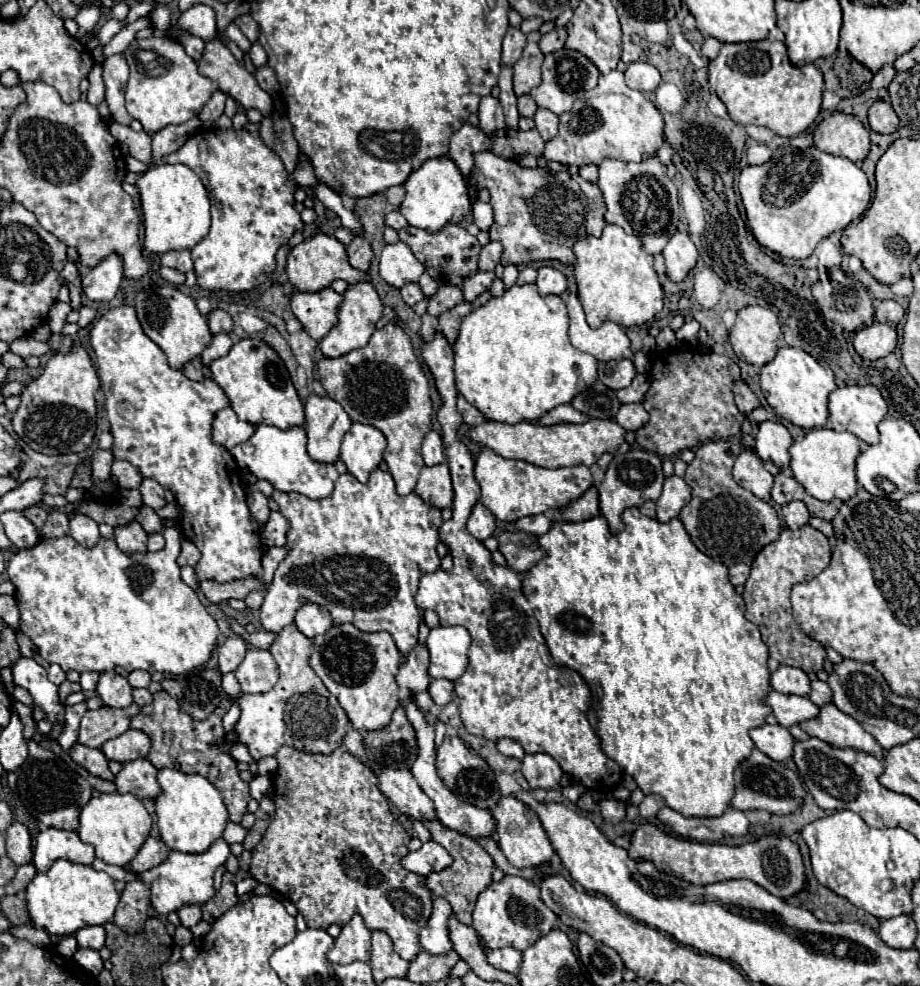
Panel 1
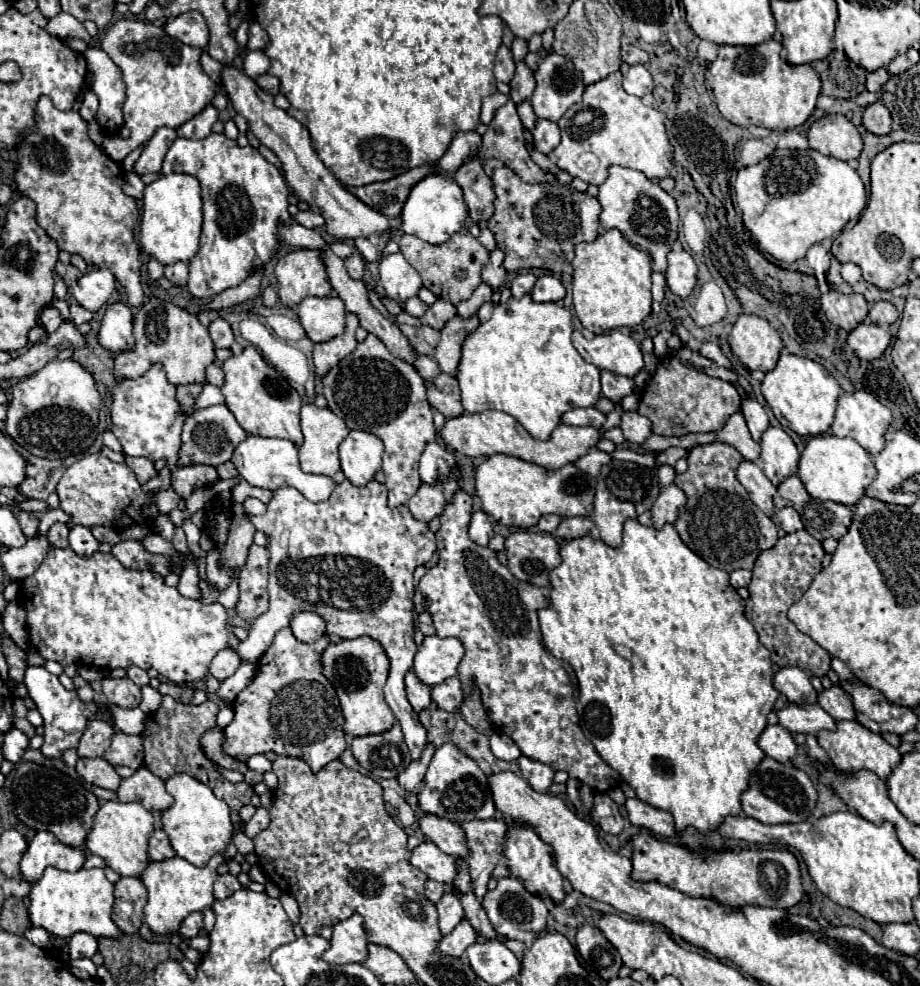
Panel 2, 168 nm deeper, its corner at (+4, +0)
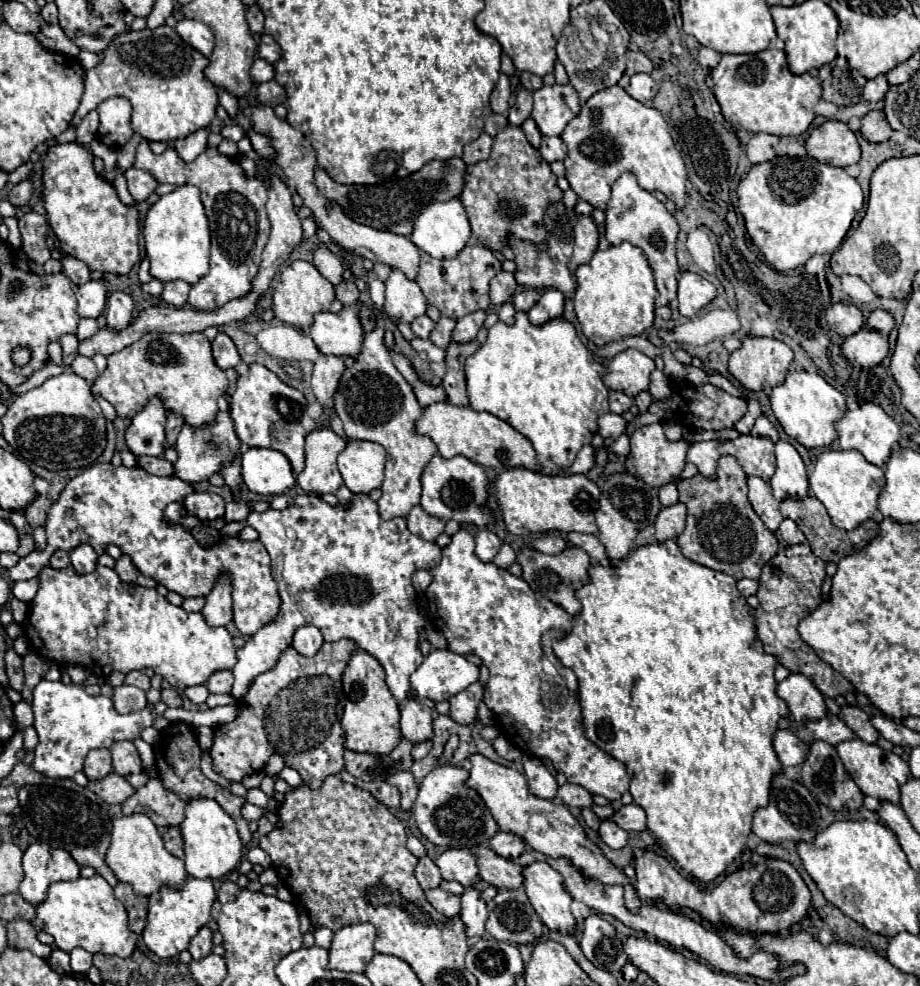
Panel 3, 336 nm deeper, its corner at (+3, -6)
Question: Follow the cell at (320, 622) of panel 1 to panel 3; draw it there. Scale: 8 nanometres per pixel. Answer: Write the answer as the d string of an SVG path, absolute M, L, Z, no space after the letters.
M311 624L301 626L301 628L295 632L295 636L293 636L293 648L295 648L299 654L303 654L303 656L313 656L313 654L317 654L317 650L321 648L323 642L325 642L325 640L323 640L321 630L319 630L317 626L311 626Z

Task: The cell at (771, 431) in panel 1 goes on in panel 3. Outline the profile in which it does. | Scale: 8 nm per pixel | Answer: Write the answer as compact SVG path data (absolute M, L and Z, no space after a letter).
M785 440L775 442L775 474L769 484L777 500L789 496L807 496L807 470L799 452Z

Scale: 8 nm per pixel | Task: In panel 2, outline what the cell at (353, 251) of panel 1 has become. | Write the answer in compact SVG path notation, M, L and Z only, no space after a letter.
M354 252L350 258L346 258L346 268L348 268L350 278L360 280L362 274L364 274L364 260L362 260L362 256L358 252Z

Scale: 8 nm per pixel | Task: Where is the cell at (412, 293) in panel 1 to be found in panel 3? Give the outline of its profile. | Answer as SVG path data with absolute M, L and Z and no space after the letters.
M419 316L419 318L413 320L411 330L413 330L413 334L419 336L419 338L429 338L429 332L433 330L433 320L431 320L429 316Z

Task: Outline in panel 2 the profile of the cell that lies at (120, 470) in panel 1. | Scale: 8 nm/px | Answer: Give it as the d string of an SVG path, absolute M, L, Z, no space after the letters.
M126 456L124 464L136 472L136 478L138 478L140 484L146 484L150 478L154 478L158 474L158 470L154 468L154 462L150 458L132 458L132 456Z

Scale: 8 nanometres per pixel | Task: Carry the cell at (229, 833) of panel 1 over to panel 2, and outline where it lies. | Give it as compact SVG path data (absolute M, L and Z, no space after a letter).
M236 832L234 836L232 836L232 842L236 844L236 848L238 848L238 852L240 854L250 854L250 852L254 852L254 842L246 836L246 834L242 834L242 832Z

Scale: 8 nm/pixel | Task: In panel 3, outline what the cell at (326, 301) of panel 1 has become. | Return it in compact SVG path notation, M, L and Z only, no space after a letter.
M345 306L341 312L317 312L313 316L309 336L323 354L359 354L363 344L363 328L355 306Z

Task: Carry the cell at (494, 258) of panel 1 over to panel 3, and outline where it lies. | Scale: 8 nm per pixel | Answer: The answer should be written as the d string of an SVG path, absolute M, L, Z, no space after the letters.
M499 272L499 274L491 280L491 290L489 290L491 302L499 306L499 304L507 302L517 290L519 290L519 286L517 286L513 274L511 274L511 272Z

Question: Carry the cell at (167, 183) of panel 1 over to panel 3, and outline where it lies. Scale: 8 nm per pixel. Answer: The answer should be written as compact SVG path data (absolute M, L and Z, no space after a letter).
M179 186L177 190L161 196L147 212L143 222L145 252L151 262L151 274L161 280L185 280L195 284L209 270L209 224L195 186Z

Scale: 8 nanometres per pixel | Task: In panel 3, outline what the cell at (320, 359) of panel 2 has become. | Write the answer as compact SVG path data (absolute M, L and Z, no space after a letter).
M319 354L313 366L313 378L311 378L311 388L319 404L323 406L333 406L331 398L337 390L339 378L345 370L345 358L343 356L325 356Z

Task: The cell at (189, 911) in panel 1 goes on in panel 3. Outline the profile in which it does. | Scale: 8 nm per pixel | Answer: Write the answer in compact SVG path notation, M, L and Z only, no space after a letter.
M203 926L193 938L191 938L191 942L189 942L189 952L191 952L191 956L195 958L195 960L199 960L199 958L203 958L203 956L207 956L207 954L211 954L211 930L207 928L207 926Z

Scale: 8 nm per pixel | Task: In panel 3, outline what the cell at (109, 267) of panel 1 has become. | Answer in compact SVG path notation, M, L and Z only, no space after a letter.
M89 280L77 290L79 316L83 318L99 318L107 304L107 288L101 280Z

